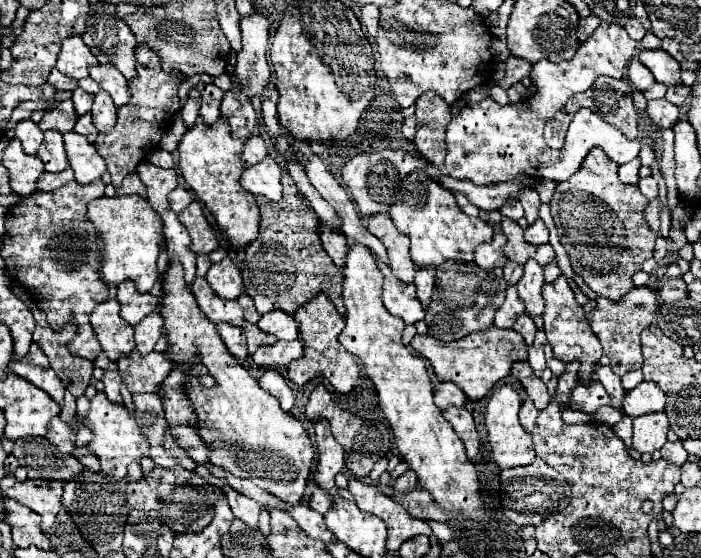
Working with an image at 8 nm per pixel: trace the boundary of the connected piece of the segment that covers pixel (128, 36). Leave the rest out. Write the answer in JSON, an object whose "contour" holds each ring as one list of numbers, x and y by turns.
{"contour":[[97,2,87,16,83,42,93,50,99,64,113,64,127,78,137,76,135,46,137,40,129,26,117,18,113,4]]}

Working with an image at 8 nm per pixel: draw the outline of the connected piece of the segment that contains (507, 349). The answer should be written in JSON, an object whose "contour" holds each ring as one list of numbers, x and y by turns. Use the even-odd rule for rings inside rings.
{"contour":[[491,326,489,330,469,334,457,342,437,342,433,336,421,336,417,334,411,340,411,348,417,350,421,356,429,360,429,364,435,370,435,376,439,380,449,380,455,382,469,400,477,402,481,400,501,378,505,378,511,372,511,366,515,362,527,360,527,344,523,342,521,334,515,330,503,330]]}

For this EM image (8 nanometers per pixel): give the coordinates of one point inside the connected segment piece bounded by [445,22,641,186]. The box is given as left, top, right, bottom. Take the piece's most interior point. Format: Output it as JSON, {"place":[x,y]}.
{"place":[486,143]}

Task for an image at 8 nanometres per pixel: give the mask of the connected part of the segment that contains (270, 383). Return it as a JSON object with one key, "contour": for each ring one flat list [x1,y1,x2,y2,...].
{"contour":[[265,370,263,376,261,376,261,380,259,380,259,386,263,386,263,390,267,390,269,394,273,394,279,400,279,404,281,404,281,408,285,412,289,412,293,408,293,400,295,400,293,390,289,388,287,380,279,372]]}

